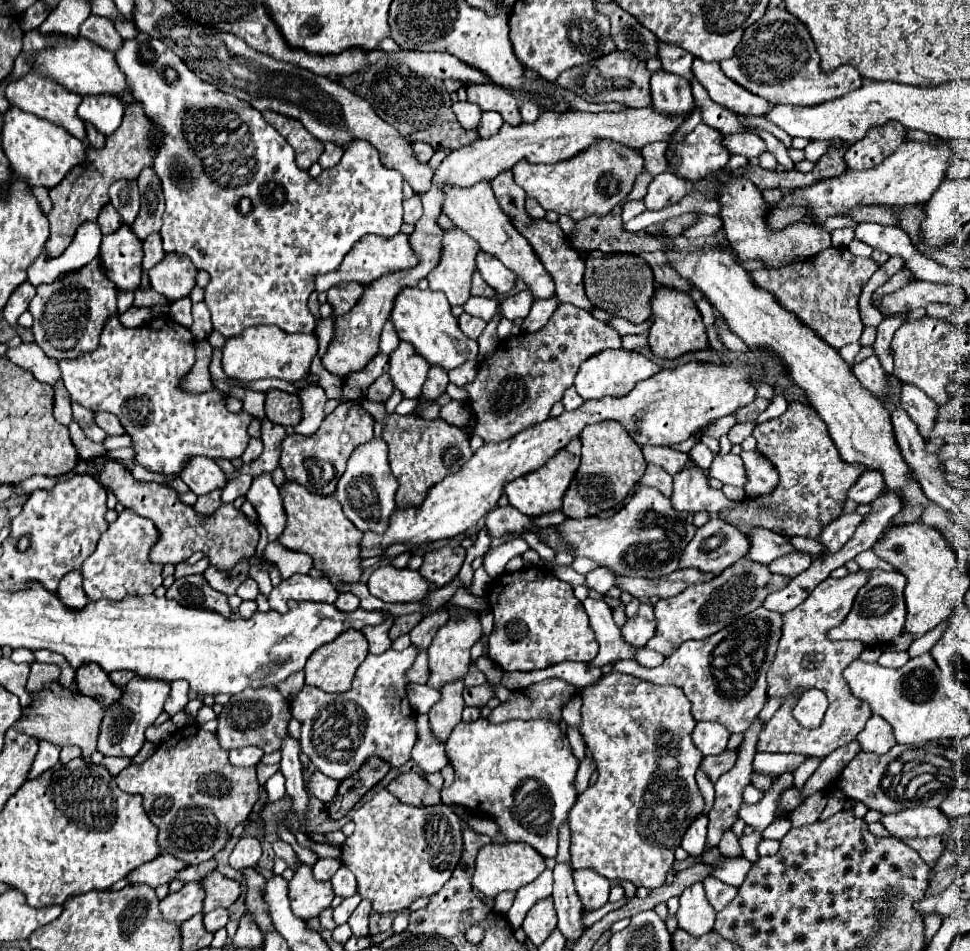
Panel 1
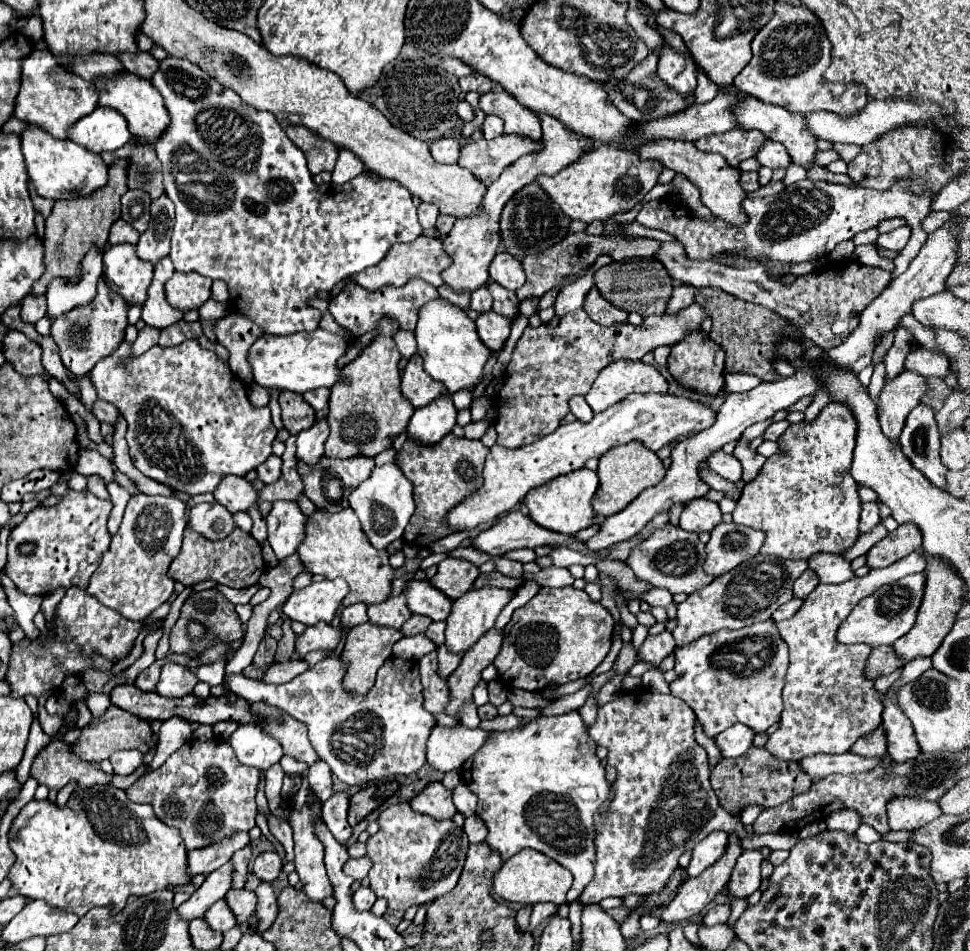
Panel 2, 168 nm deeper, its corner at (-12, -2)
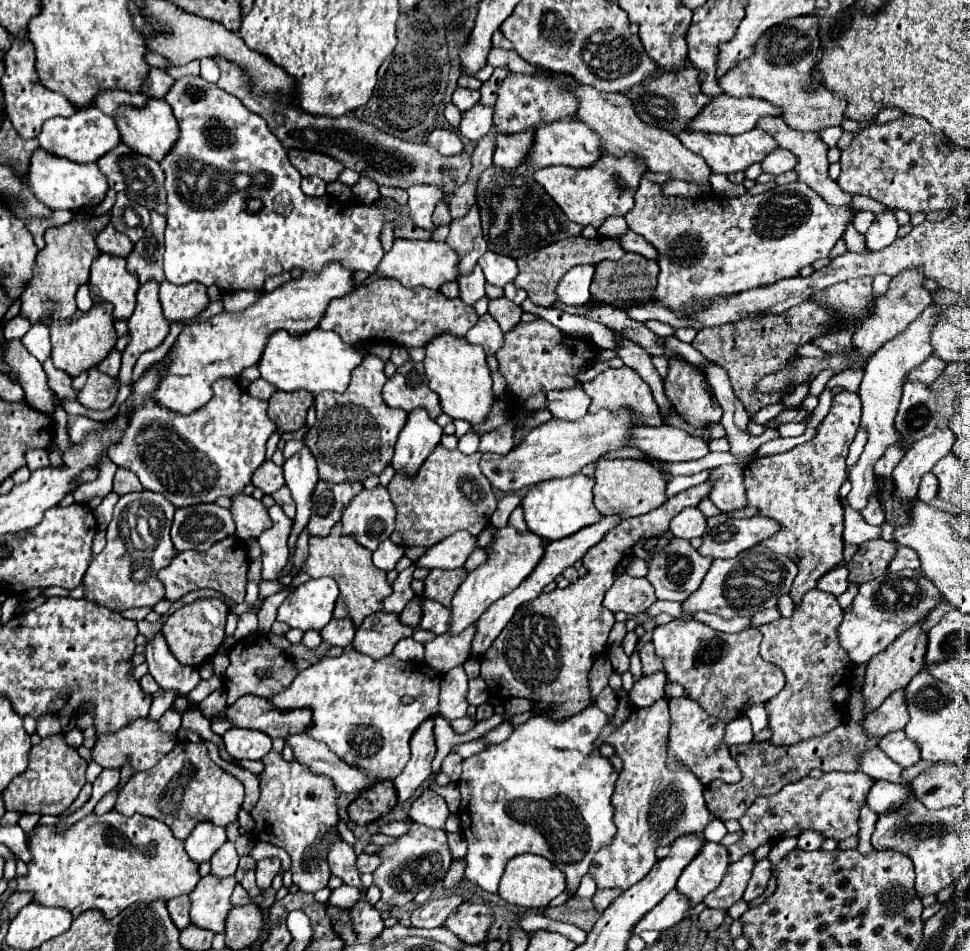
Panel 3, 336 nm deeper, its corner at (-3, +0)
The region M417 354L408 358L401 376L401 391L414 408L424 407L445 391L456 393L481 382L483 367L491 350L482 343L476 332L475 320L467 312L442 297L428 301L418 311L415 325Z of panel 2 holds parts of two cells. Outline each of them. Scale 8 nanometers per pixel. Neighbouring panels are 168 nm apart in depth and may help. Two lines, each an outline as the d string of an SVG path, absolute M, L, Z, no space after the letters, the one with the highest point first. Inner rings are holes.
M442 297L428 301L418 311L415 325L417 354L423 359L423 368L432 379L441 381L453 393L481 382L483 367L491 357L491 350L482 343L476 332L475 320L467 312Z
M418 354L408 358L401 376L401 391L414 408L424 407L443 395L447 389L441 381L432 379L423 368Z

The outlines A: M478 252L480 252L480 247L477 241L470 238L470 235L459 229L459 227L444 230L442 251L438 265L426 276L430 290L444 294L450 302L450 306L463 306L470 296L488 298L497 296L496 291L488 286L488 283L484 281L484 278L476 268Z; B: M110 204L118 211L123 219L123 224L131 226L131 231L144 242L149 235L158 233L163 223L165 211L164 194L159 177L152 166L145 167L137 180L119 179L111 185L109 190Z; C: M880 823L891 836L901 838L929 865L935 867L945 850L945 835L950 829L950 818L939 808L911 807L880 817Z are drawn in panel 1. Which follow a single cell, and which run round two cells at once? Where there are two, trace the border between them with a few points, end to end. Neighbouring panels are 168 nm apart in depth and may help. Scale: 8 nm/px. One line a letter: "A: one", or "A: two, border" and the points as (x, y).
A: two, border (476, 270), (471, 274), (471, 295)
B: two, border (137, 180), (140, 203), (137, 215), (131, 225)
C: two, border (901, 838), (934, 834), (944, 838)

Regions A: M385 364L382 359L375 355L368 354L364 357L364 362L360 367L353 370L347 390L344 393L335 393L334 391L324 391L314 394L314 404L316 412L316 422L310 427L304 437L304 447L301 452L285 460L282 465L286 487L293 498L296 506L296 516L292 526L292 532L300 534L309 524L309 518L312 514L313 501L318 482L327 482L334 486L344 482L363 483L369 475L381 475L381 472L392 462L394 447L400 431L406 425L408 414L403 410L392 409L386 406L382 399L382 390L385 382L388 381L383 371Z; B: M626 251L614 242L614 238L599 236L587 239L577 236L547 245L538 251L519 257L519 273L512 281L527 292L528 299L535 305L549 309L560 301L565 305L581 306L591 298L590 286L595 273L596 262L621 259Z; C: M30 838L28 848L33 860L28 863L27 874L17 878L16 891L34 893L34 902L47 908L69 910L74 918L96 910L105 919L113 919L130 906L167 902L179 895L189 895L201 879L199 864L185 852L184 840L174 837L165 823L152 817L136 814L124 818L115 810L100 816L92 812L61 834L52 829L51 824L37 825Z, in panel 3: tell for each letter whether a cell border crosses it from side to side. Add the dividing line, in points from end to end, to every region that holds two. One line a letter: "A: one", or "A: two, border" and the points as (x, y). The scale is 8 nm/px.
A: two, border (304, 446), (307, 447), (313, 457), (319, 480)
B: two, border (594, 263), (577, 264), (558, 281), (555, 291), (559, 300)
C: one

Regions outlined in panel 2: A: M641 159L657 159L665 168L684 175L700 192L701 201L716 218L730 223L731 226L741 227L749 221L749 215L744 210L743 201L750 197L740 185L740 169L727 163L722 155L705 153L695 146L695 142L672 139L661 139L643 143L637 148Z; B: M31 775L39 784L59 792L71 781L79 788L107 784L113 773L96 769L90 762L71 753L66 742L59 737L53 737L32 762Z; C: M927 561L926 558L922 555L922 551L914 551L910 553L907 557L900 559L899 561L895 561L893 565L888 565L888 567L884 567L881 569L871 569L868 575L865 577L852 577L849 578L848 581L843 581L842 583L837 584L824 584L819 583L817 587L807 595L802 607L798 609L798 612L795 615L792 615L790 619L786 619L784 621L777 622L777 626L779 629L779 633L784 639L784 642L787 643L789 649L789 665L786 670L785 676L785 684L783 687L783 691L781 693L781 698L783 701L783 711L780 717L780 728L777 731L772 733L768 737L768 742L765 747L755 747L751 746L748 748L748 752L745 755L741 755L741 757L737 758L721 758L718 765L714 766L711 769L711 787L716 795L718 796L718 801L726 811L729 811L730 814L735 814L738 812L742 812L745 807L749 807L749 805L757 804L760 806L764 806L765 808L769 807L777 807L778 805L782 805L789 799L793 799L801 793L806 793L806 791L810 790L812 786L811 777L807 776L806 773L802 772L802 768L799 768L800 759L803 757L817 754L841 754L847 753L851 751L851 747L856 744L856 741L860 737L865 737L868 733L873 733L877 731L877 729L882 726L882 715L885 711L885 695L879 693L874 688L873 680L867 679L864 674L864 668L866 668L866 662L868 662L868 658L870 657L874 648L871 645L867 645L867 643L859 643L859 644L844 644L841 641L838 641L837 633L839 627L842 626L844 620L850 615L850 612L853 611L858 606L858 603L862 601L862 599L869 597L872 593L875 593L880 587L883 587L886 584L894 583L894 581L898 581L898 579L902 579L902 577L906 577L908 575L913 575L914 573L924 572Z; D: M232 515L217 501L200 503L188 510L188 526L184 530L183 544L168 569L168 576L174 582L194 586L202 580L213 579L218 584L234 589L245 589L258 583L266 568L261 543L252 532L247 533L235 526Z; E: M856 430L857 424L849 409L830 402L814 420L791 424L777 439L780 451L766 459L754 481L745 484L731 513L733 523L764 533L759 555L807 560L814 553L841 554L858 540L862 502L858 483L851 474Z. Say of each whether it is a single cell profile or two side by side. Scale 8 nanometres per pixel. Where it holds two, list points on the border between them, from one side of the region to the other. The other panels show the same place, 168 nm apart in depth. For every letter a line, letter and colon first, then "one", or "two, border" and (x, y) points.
A: one
B: one
C: two, border (764, 747), (780, 760), (795, 760), (798, 762)
D: two, border (188, 526), (212, 540), (223, 538), (235, 526)
E: one

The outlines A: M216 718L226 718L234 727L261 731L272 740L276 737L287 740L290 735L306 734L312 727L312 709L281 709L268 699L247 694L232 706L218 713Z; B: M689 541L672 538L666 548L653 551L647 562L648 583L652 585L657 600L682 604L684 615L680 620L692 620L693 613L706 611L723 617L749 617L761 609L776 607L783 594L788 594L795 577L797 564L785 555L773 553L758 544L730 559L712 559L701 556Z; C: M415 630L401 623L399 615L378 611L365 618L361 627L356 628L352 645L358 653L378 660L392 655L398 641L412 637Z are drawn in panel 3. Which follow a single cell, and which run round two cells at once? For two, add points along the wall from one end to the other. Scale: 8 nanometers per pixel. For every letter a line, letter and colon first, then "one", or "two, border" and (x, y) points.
A: one
B: two, border (714, 560), (700, 584), (682, 604)
C: one

